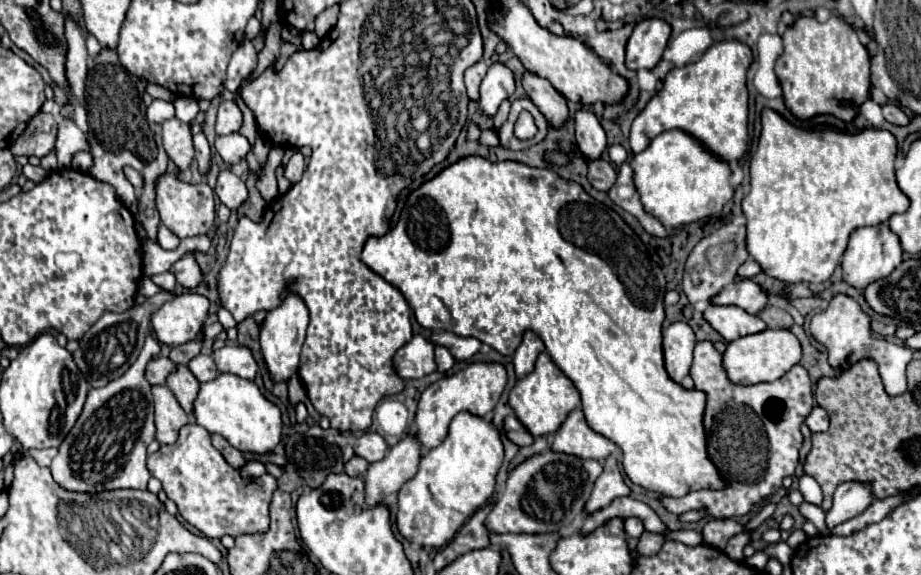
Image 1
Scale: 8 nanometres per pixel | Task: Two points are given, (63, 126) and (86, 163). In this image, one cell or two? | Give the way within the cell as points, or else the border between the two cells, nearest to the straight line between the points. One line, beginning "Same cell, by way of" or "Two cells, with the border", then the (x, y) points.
Two cells, with the border (71, 168), (71, 158), (72, 155), (74, 155), (74, 153), (83, 150), (89, 151)

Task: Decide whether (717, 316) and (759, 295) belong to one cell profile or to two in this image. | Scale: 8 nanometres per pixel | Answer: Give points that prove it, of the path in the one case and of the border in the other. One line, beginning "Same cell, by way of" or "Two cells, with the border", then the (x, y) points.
Two cells, with the border (708, 303), (712, 305), (721, 306), (736, 306), (740, 309), (744, 309), (744, 311), (746, 311), (746, 313), (750, 313), (750, 315), (758, 315)

